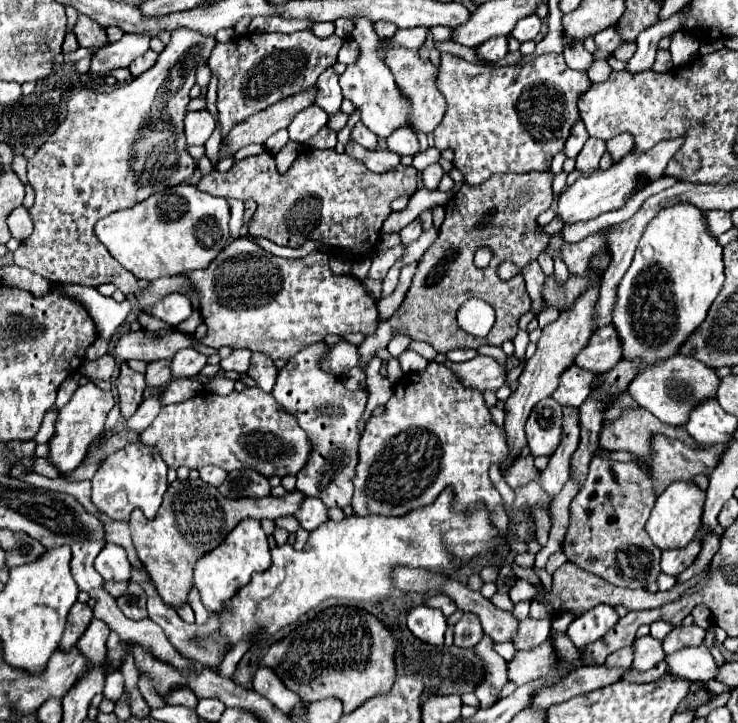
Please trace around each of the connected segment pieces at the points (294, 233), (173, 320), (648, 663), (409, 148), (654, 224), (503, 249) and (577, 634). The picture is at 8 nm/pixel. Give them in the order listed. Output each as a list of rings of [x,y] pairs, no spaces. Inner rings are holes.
[[[304,148],[286,174],[278,172],[274,156],[270,152],[262,152],[258,156],[248,156],[244,160],[238,160],[228,172],[212,170],[208,176],[204,176],[198,182],[198,190],[208,192],[212,196],[256,200],[257,210],[250,224],[252,236],[264,236],[278,246],[290,246],[290,248],[300,248],[304,242],[316,240],[324,248],[328,246],[326,250],[334,248],[350,250],[356,256],[366,256],[376,252],[382,222],[392,214],[390,202],[398,196],[412,196],[416,188],[418,188],[418,176],[412,166],[398,164],[388,172],[376,174],[370,172],[360,160],[348,154],[336,154],[334,150],[316,150],[316,148]]]
[[[174,292],[174,294],[164,296],[164,300],[160,300],[150,310],[144,310],[144,312],[148,312],[148,314],[152,314],[172,326],[178,326],[182,320],[186,320],[192,314],[192,310],[194,308],[192,308],[190,300],[184,294]]]
[[[644,636],[638,638],[632,646],[634,650],[634,660],[632,660],[632,670],[644,672],[654,668],[662,658],[664,658],[664,650],[662,650],[662,642],[652,638],[652,636]]]
[[[400,126],[400,128],[396,128],[388,138],[386,138],[386,142],[388,142],[388,150],[392,150],[392,152],[396,152],[396,154],[410,154],[410,156],[414,156],[416,152],[418,152],[418,138],[416,138],[416,134],[414,134],[414,130],[410,130],[410,126]]]
[[[690,202],[664,206],[644,228],[632,266],[618,286],[612,324],[622,334],[622,356],[640,356],[642,366],[674,356],[684,338],[702,324],[722,284],[722,246],[708,232],[704,212]]]
[[[548,170],[530,174],[494,174],[480,186],[462,184],[444,206],[446,218],[438,230],[438,238],[418,262],[400,310],[390,320],[380,322],[378,328],[358,346],[360,370],[366,368],[378,350],[388,346],[394,334],[406,334],[412,340],[430,342],[442,354],[454,348],[478,348],[482,344],[502,346],[504,340],[512,340],[518,332],[520,316],[530,310],[532,302],[522,282],[522,274],[518,272],[514,278],[502,280],[498,276],[498,266],[508,260],[522,268],[546,250],[550,238],[546,232],[540,232],[542,226],[538,224],[538,216],[552,206],[552,200],[552,174]],[[480,246],[494,250],[494,258],[486,268],[476,268],[472,262],[474,250]],[[470,298],[488,302],[496,312],[496,324],[486,338],[462,332],[456,322],[458,308]]]
[[[596,606],[596,608],[584,612],[582,616],[578,616],[568,626],[568,636],[576,648],[584,648],[584,646],[596,642],[598,638],[602,638],[606,634],[606,630],[610,630],[610,626],[614,626],[614,622],[618,622],[618,614],[614,612],[614,608]]]

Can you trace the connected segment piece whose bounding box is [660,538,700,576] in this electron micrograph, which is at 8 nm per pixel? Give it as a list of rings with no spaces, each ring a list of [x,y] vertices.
[[[694,538],[690,542],[690,546],[686,546],[686,550],[666,550],[666,552],[662,552],[662,562],[660,562],[662,574],[680,576],[696,560],[698,552],[700,552],[698,538]]]

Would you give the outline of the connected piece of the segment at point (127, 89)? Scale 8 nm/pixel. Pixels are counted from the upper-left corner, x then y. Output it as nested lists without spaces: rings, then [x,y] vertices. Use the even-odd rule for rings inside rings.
[[[176,28],[168,46],[160,52],[156,64],[144,74],[136,76],[130,84],[122,84],[112,92],[78,88],[70,96],[66,120],[28,160],[28,180],[36,192],[36,202],[30,208],[34,232],[14,252],[16,266],[28,268],[50,282],[82,284],[94,288],[112,282],[124,294],[136,294],[136,298],[142,296],[144,290],[138,290],[134,274],[122,268],[120,262],[110,256],[106,246],[96,240],[94,224],[116,210],[132,208],[150,194],[162,192],[164,188],[180,184],[192,176],[196,164],[186,152],[182,122],[186,104],[190,100],[188,92],[196,84],[196,70],[200,64],[208,62],[216,44],[216,38],[204,38],[204,34],[198,34],[196,30]]]

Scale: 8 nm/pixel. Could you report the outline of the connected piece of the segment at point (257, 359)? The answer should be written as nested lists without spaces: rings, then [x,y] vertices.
[[[252,354],[248,376],[256,382],[256,386],[260,390],[270,392],[274,386],[274,380],[276,380],[276,368],[274,368],[272,360],[266,358],[266,354]]]

